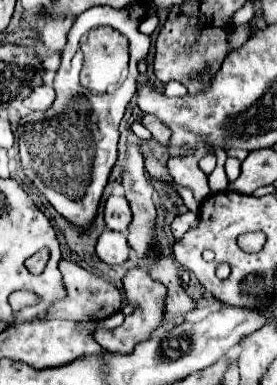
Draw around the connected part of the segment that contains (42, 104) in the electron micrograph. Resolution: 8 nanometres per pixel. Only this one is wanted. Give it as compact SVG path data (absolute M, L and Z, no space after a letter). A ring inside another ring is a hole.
M43 85L43 87L35 87L35 91L23 101L23 105L31 111L47 111L47 109L51 109L53 101L55 101L53 87Z

